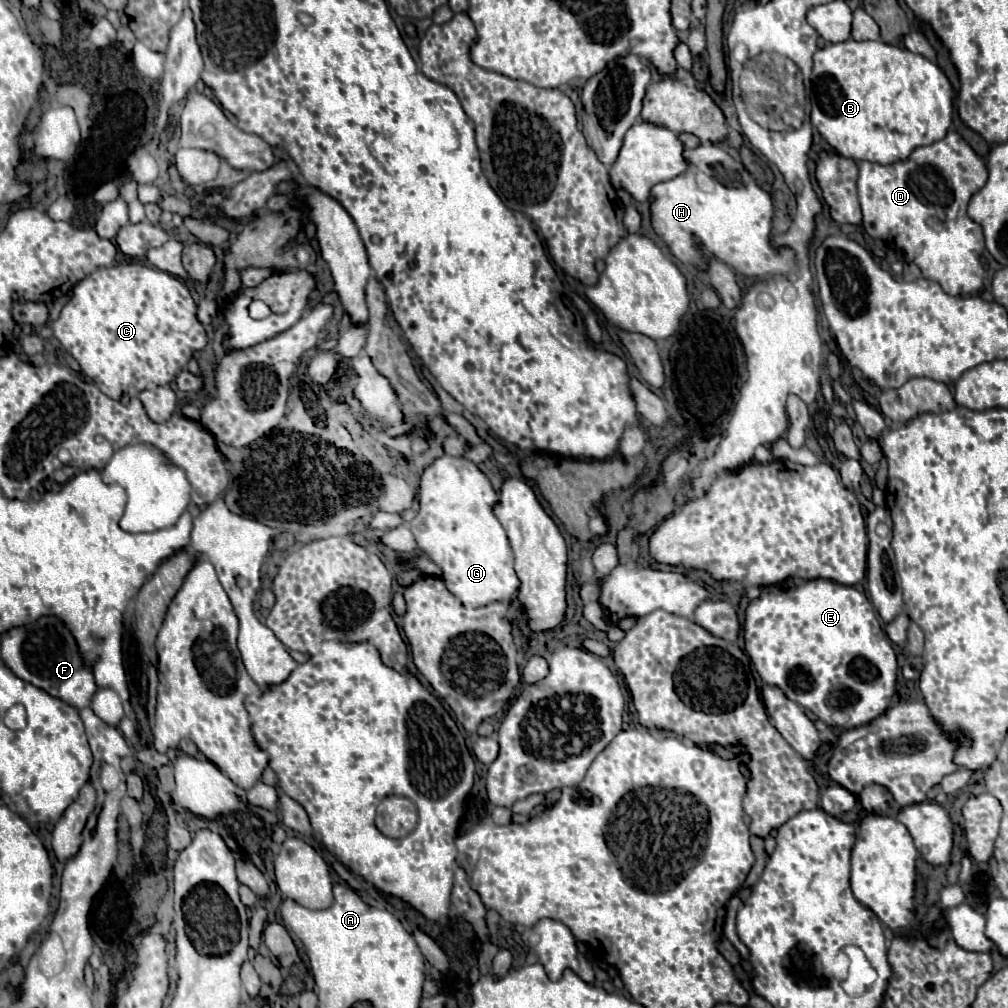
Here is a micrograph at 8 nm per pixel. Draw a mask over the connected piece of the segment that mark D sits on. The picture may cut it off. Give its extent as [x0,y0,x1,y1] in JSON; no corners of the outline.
[858,130,988,296]

